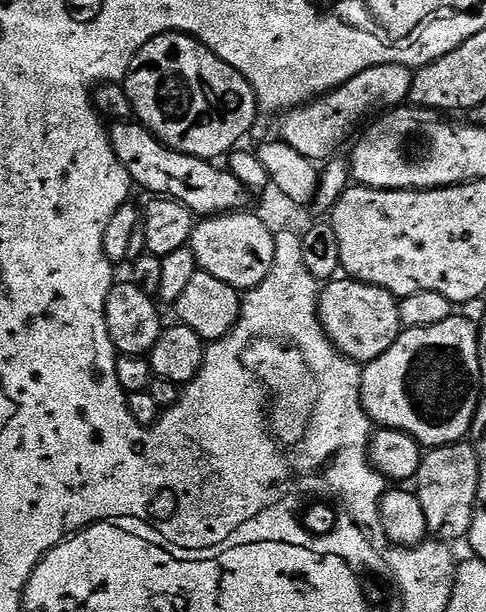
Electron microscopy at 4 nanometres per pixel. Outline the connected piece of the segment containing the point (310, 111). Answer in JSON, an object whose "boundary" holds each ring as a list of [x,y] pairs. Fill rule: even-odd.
{"boundary":[[[401,64],[374,66],[350,78],[341,88],[319,96],[310,104],[302,104],[292,109],[283,117],[284,125],[281,126],[279,135],[285,144],[294,146],[298,154],[314,162],[327,161],[337,155],[336,147],[355,130],[356,123],[364,119],[367,121],[375,108],[391,110],[401,107],[408,100],[413,75],[413,69]]]}

